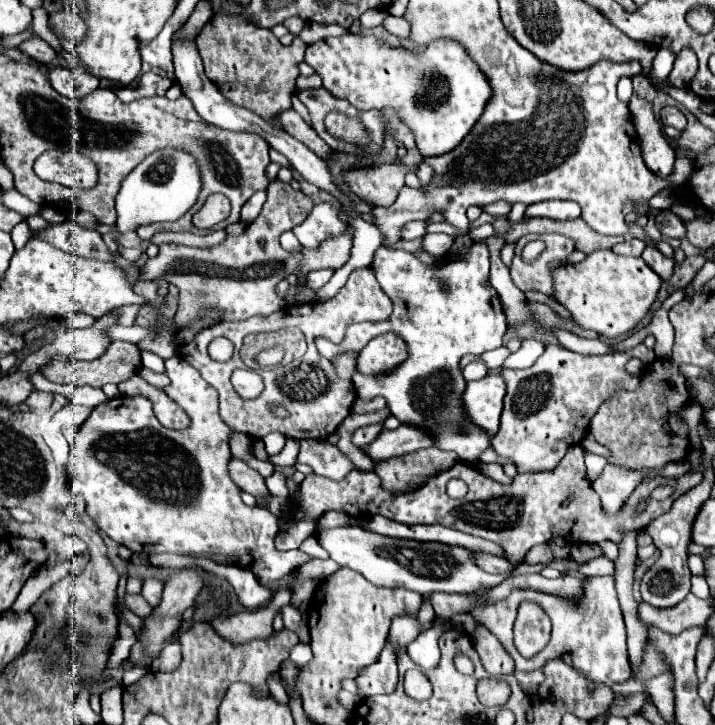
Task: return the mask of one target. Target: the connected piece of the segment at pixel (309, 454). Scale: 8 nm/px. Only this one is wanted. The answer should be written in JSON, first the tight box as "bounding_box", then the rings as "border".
{"bounding_box":[298,439,354,481],"border":[[[302,439],[300,441],[300,453],[298,453],[298,463],[308,463],[314,473],[326,475],[336,481],[354,469],[354,465],[338,451],[336,445],[324,443],[320,439]]]}

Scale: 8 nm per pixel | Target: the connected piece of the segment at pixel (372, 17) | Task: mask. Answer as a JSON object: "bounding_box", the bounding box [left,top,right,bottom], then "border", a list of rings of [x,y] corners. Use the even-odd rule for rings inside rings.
{"bounding_box":[361,9,389,29],"border":[[[371,9],[361,15],[361,25],[365,29],[380,26],[383,20],[389,16],[387,11],[379,11],[380,9]]]}

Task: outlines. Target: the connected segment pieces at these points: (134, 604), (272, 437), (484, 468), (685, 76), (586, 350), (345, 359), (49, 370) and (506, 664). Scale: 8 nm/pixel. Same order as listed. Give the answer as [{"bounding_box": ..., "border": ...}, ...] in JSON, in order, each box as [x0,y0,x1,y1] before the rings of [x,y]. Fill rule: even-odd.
[{"bounding_box":[124,595,152,617],"border":[[[124,595],[124,603],[130,611],[134,611],[138,617],[148,617],[152,613],[152,607],[140,597],[140,595]]]},{"bounding_box":[262,433,286,455],"border":[[[268,433],[262,441],[264,441],[264,445],[266,445],[266,453],[268,453],[268,455],[278,455],[278,453],[284,449],[286,437],[280,435],[280,433]]]},{"bounding_box":[478,463,512,485],"border":[[[480,463],[478,469],[480,469],[486,477],[490,477],[490,479],[502,483],[502,485],[510,485],[510,483],[512,483],[512,479],[510,479],[510,477],[502,471],[502,467],[496,465],[496,463]]]},{"bounding_box":[668,49,698,87],"border":[[[682,49],[674,61],[674,67],[668,75],[668,81],[674,87],[688,87],[688,83],[692,81],[694,73],[696,73],[696,67],[698,67],[696,55],[690,49]]]},{"bounding_box":[554,329,613,355],"border":[[[554,329],[554,336],[564,348],[583,355],[603,355],[613,352],[613,347],[611,345],[599,339],[590,340],[580,338],[566,330]]]},{"bounding_box":[332,351,356,381],"border":[[[352,351],[342,353],[340,359],[332,359],[332,365],[336,367],[336,375],[340,375],[340,379],[352,381],[352,371],[356,369],[356,355],[352,355]]]},{"bounding_box":[42,341,140,387],"border":[[[114,341],[112,345],[108,345],[106,353],[96,359],[96,361],[84,361],[84,363],[72,363],[68,359],[52,359],[52,363],[48,363],[48,367],[44,367],[42,375],[54,383],[60,385],[90,385],[90,387],[102,387],[106,383],[122,383],[126,379],[130,379],[132,375],[136,375],[140,371],[140,351],[136,345],[132,343],[124,343],[124,341]]]},{"bounding_box":[472,627,514,675],"border":[[[478,627],[472,633],[472,639],[474,639],[476,651],[482,655],[484,669],[490,675],[514,673],[514,659],[508,657],[508,651],[504,651],[504,647],[500,647],[500,641],[486,627]]]}]

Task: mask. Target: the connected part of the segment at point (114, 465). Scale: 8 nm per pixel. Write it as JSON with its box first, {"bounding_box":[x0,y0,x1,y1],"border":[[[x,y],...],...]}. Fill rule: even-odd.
{"bounding_box":[68,355,312,585],"border":[[[178,355],[172,357],[172,359],[165,360],[165,369],[167,376],[170,379],[170,384],[165,387],[169,397],[173,400],[179,400],[181,407],[184,407],[190,415],[192,415],[192,425],[184,431],[172,431],[172,429],[166,429],[160,425],[160,421],[156,419],[154,411],[152,411],[152,403],[146,399],[146,397],[118,397],[118,399],[112,399],[100,407],[94,407],[92,409],[92,415],[84,421],[84,425],[74,433],[74,439],[72,439],[72,451],[70,451],[70,459],[68,459],[68,483],[70,483],[70,491],[80,495],[84,501],[86,501],[86,509],[88,509],[88,515],[96,521],[98,529],[102,529],[108,537],[112,537],[116,543],[132,549],[132,553],[136,555],[150,555],[150,553],[176,553],[176,555],[224,555],[224,557],[238,557],[236,563],[228,561],[228,565],[242,565],[244,569],[250,569],[256,573],[256,579],[260,581],[260,585],[272,585],[276,583],[280,577],[288,575],[290,571],[294,571],[296,567],[300,567],[302,563],[310,561],[312,557],[300,549],[293,549],[291,551],[278,551],[274,547],[274,529],[278,529],[278,517],[272,515],[268,509],[262,509],[262,507],[246,507],[242,503],[242,489],[230,479],[230,473],[228,473],[228,463],[232,459],[232,453],[230,453],[230,447],[228,447],[228,439],[230,439],[230,433],[232,429],[228,425],[224,425],[224,421],[220,419],[218,415],[218,393],[200,377],[200,373],[188,365],[184,359],[180,359]]]}

